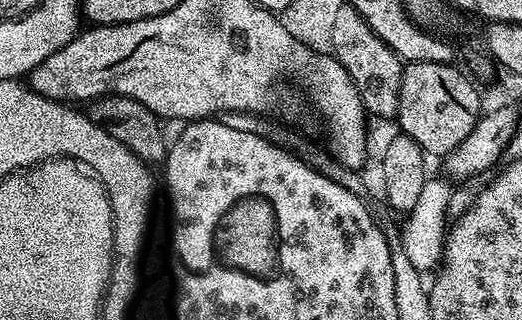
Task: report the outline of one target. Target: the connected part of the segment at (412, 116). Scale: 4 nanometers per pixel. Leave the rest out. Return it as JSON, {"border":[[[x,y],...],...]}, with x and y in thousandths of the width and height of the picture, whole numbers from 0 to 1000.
{"border":[[[782,194],[772,209],[761,384],[766,409],[784,422],[810,466],[812,484],[854,488],[868,475],[920,375],[912,259],[889,231],[872,200],[854,194]]]}

